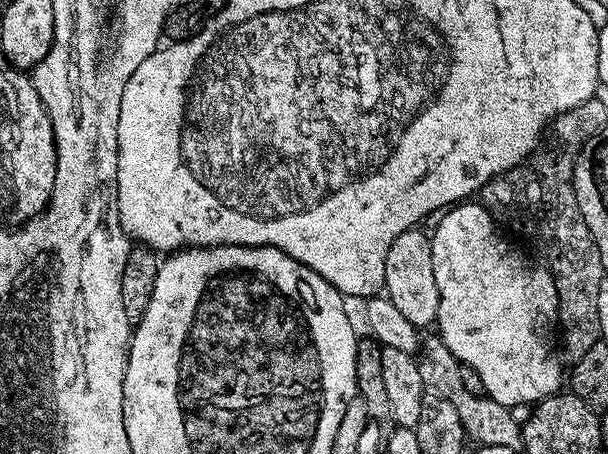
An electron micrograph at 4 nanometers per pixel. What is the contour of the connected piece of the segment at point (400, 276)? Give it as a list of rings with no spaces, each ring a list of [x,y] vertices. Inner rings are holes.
[[[414,227],[391,243],[387,251],[384,296],[408,321],[418,327],[432,326],[439,315],[439,283],[435,283],[433,243],[428,232]]]

